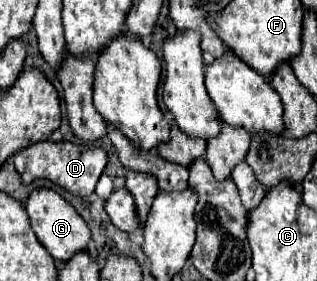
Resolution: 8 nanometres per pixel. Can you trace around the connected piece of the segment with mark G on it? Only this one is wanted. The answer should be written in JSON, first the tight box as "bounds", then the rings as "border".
{"bounds":[25,187,91,263],"border":[[[49,187],[33,189],[29,199],[25,201],[25,211],[29,215],[29,221],[31,221],[35,235],[47,247],[47,251],[57,259],[57,263],[65,263],[77,251],[87,251],[87,247],[89,247],[87,243],[91,241],[91,233],[87,229],[87,223],[73,209],[73,205],[67,203],[57,191],[49,189]]]}

